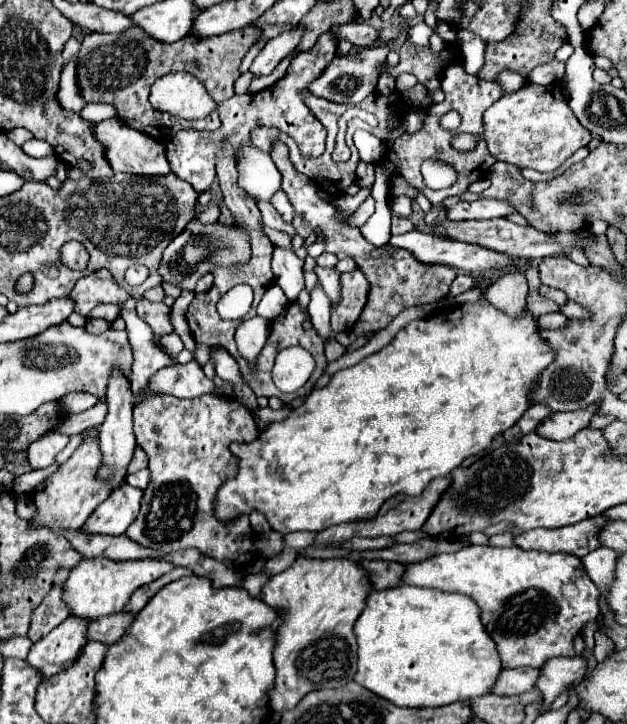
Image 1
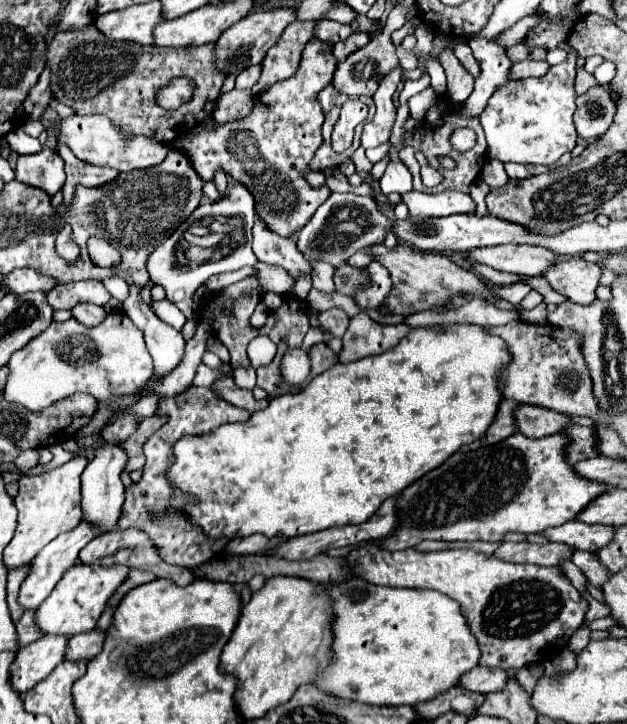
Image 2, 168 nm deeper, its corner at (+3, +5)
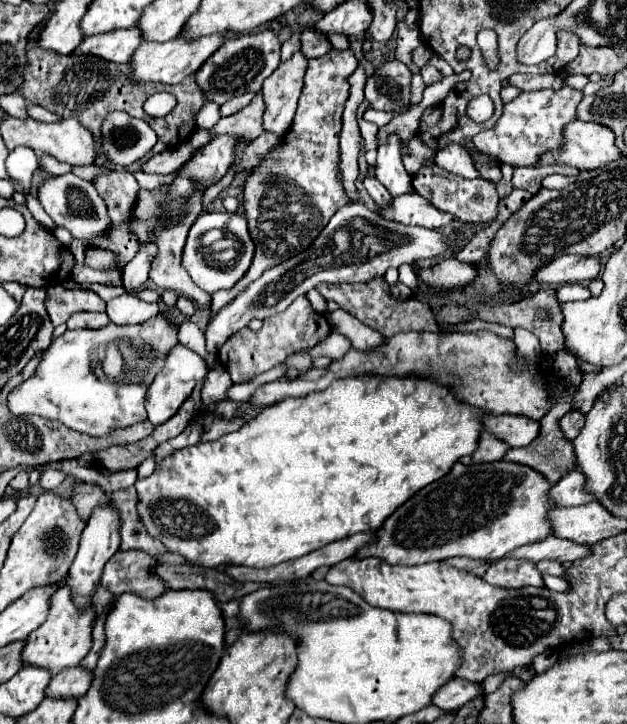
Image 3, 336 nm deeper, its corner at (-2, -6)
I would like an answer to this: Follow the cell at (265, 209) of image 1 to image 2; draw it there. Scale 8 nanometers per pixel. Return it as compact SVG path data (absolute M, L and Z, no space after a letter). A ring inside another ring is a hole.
M313 263L313 287L323 291L323 293L333 293L335 285L333 285L333 267L331 265L317 265Z

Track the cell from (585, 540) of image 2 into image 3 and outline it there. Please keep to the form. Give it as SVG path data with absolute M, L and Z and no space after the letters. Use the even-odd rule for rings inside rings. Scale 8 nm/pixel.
M548 536L542 542L526 544L510 552L510 558L526 558L530 562L538 560L556 560L556 562L576 562L580 558L588 558L592 554L590 546L586 544L572 544L570 540L562 540L558 536Z

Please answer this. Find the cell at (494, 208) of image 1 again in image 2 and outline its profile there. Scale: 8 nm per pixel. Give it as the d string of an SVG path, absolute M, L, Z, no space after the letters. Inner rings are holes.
M409 191L403 195L409 215L413 217L447 217L455 213L475 213L475 203L467 193L419 193Z

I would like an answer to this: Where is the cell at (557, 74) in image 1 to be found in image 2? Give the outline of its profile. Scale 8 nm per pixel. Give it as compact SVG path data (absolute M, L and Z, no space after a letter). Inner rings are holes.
M521 61L513 63L509 79L523 79L523 77L541 77L549 71L547 61Z

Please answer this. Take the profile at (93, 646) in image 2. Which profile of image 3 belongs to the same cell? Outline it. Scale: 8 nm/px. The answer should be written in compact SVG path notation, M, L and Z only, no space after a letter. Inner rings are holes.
M66 668L66 672L58 672L46 688L46 696L50 698L80 698L88 692L92 682L92 672L86 672L86 668Z

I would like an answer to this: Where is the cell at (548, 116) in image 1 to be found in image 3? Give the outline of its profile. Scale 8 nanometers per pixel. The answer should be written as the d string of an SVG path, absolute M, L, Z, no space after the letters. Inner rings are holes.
M564 84L562 90L546 88L522 92L518 98L504 104L498 124L474 136L472 142L478 150L494 156L502 164L510 164L514 168L534 168L538 166L538 156L562 146L562 128L576 120L580 100L582 92L570 88L568 84Z

